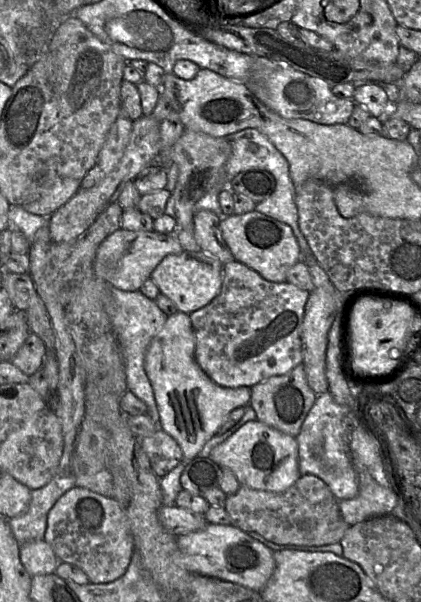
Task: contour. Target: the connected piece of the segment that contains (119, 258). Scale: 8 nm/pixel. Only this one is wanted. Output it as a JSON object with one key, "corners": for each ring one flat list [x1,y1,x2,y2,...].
{"corners":[[120,228,108,235,98,246,93,262,94,276,118,289,138,291,167,255,183,251,177,239,177,229,173,233,163,234,155,230,146,232]]}

